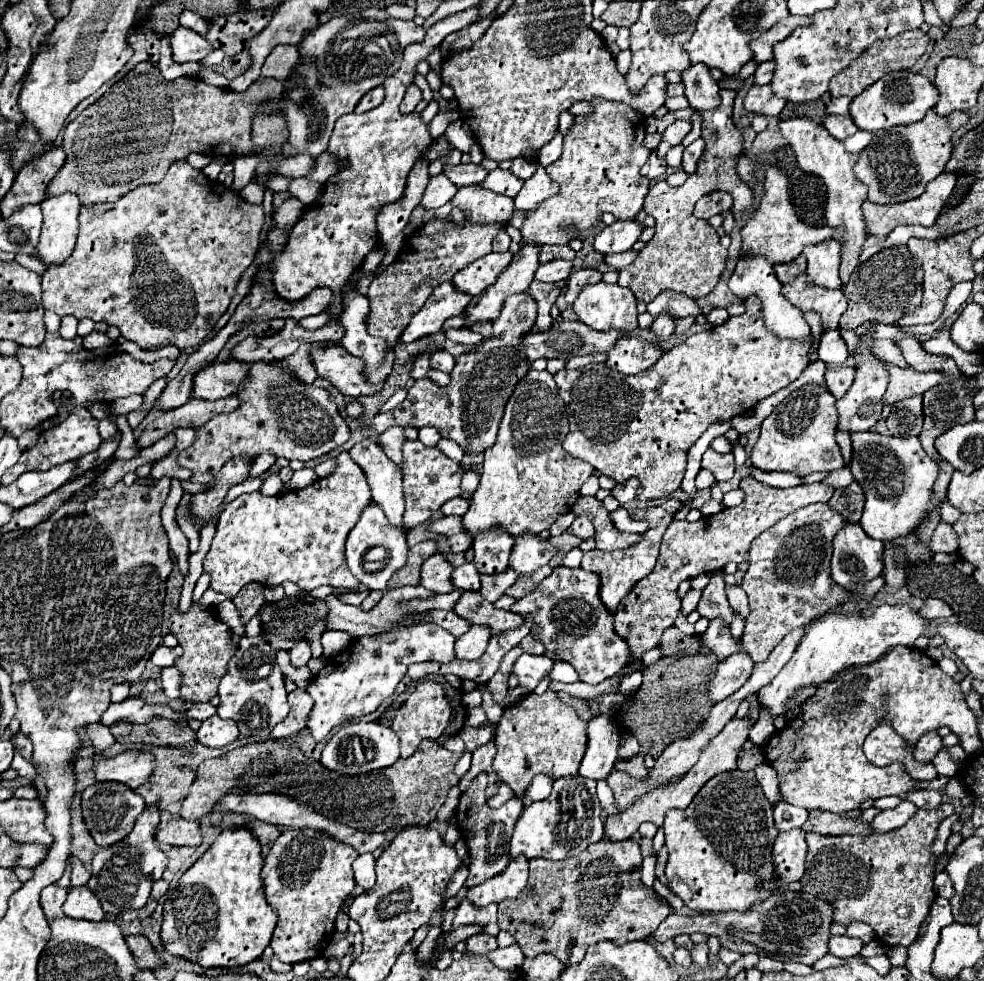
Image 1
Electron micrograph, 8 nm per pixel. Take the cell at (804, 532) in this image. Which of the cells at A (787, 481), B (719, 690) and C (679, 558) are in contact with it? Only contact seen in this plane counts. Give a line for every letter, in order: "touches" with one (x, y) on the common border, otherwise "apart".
A: apart
B: touches (748, 654)
C: touches (780, 520)

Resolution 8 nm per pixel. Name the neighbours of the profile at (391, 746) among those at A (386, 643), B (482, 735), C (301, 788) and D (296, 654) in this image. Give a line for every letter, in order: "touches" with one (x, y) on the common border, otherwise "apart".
A: touches (350, 720)
B: apart
C: touches (355, 774)
D: apart

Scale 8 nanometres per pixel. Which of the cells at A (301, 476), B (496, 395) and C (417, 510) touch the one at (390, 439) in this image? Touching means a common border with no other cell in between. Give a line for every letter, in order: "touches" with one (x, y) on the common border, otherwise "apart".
A: apart
B: touches (389, 427)
C: touches (401, 452)

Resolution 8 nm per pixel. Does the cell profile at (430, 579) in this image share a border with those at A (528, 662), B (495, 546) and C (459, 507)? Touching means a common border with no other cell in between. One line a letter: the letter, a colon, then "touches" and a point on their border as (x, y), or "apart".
A: apart
B: apart
C: apart

